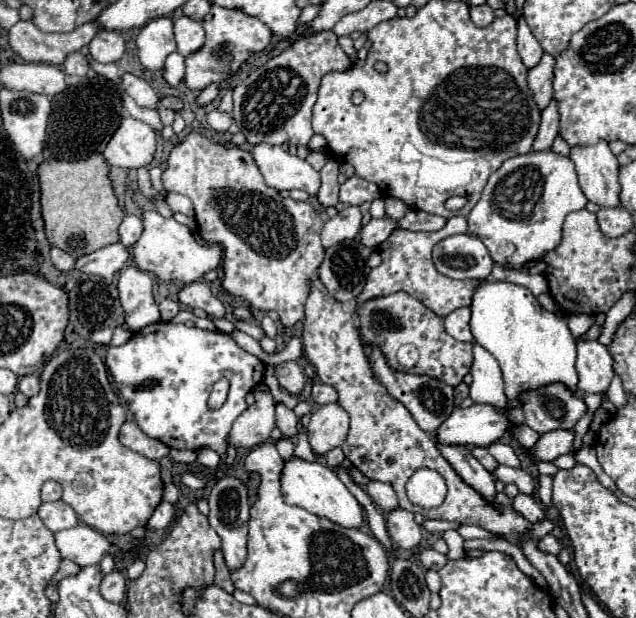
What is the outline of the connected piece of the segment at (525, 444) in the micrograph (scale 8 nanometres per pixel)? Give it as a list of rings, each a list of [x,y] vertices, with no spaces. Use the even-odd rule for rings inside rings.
[[[516,426],[512,432],[512,438],[522,446],[522,448],[532,448],[536,444],[536,440],[540,438],[534,430],[520,430],[520,426]]]

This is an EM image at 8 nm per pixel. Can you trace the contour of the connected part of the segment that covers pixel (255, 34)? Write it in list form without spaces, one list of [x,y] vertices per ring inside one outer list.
[[[212,6],[210,12],[204,18],[204,30],[206,30],[206,42],[200,50],[186,56],[186,76],[184,84],[188,90],[204,90],[204,86],[216,84],[224,86],[230,82],[232,74],[240,70],[240,66],[250,58],[250,54],[262,52],[268,48],[272,40],[272,32],[266,24],[262,24],[258,18],[246,16],[240,10],[228,10],[222,6]]]

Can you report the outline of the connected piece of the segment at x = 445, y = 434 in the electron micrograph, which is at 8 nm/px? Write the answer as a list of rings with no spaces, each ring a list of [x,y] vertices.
[[[472,404],[470,408],[456,408],[450,414],[438,428],[438,442],[486,448],[498,442],[510,428],[512,420],[506,410],[496,410],[492,404]]]

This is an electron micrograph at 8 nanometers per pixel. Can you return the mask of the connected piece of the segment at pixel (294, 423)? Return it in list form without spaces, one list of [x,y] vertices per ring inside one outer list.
[[[278,404],[276,406],[276,422],[278,422],[278,428],[282,430],[284,438],[294,438],[298,434],[298,418],[292,410],[288,410],[286,406]]]

